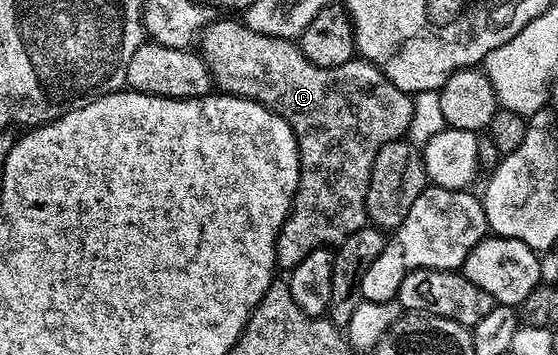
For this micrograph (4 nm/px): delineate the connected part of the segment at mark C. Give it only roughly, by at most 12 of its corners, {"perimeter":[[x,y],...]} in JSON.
{"perimeter":[[241,19],[207,23],[219,93],[298,140],[274,244],[293,270],[367,227],[373,160],[414,109],[361,58],[316,66]]}

